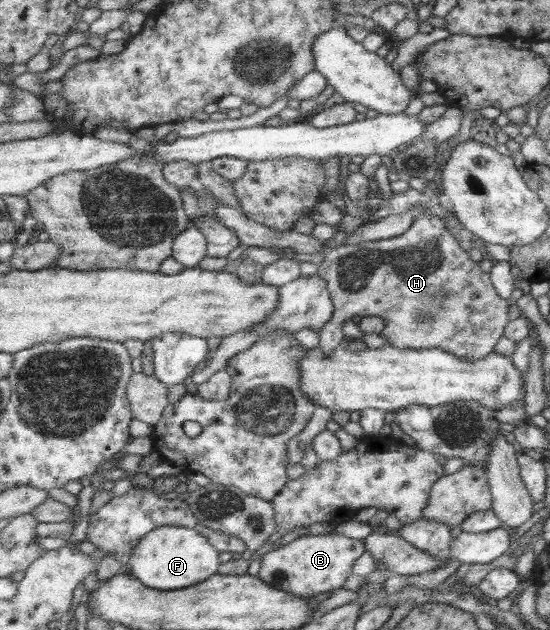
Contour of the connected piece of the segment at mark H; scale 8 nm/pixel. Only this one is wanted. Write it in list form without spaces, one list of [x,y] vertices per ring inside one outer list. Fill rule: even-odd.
[[[420,211],[417,213],[414,220],[412,220],[412,224],[408,226],[408,229],[404,233],[398,235],[398,237],[389,237],[388,239],[381,240],[379,243],[377,241],[365,241],[356,245],[344,243],[341,246],[332,248],[324,255],[316,274],[324,277],[328,281],[328,289],[335,307],[332,319],[326,322],[326,325],[321,328],[319,333],[318,347],[326,354],[333,353],[334,350],[343,346],[346,337],[342,334],[342,323],[348,321],[348,319],[352,319],[354,315],[359,315],[362,319],[368,316],[376,316],[384,319],[384,329],[382,329],[380,334],[386,339],[388,346],[398,349],[440,349],[458,357],[464,357],[466,360],[484,358],[486,354],[491,353],[494,344],[496,344],[496,340],[498,340],[504,331],[504,324],[508,322],[507,309],[509,306],[504,299],[496,295],[494,288],[490,285],[488,273],[484,273],[478,267],[478,263],[470,260],[464,249],[460,249],[458,241],[445,228],[443,219],[431,215],[429,211]]]

